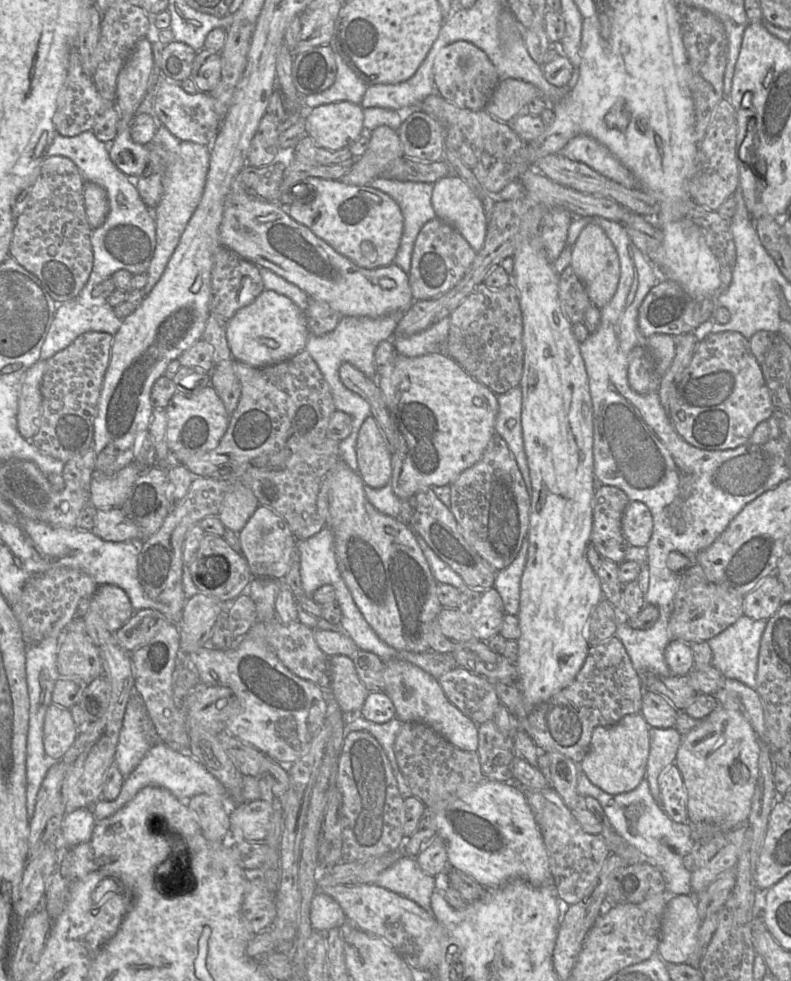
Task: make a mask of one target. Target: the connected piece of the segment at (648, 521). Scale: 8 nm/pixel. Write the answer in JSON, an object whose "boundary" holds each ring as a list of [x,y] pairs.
{"boundary":[[[630,501],[622,517],[622,532],[628,546],[647,546],[653,531],[653,519],[648,507],[640,501]]]}

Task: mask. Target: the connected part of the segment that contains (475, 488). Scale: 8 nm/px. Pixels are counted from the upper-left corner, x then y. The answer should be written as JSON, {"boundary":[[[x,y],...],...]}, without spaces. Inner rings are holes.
{"boundary":[[[495,432],[481,459],[450,484],[451,506],[467,543],[496,571],[508,567],[527,537],[531,498],[506,441]]]}

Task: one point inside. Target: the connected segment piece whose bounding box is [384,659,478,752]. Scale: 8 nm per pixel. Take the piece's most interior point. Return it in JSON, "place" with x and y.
{"place":[417,696]}

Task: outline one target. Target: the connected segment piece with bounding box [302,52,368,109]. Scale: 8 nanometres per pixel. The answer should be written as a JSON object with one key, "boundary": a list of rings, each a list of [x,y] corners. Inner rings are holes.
{"boundary":[[[334,52],[334,55],[337,64],[335,82],[323,92],[302,96],[306,109],[341,101],[361,104],[368,84],[349,67],[338,52]]]}

